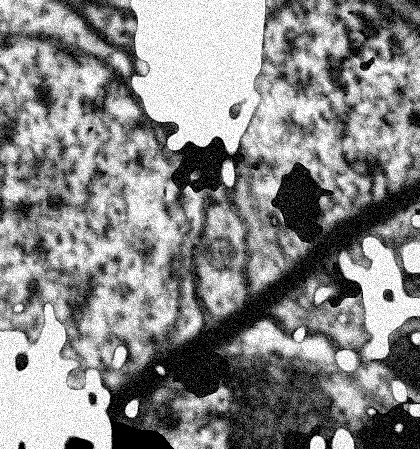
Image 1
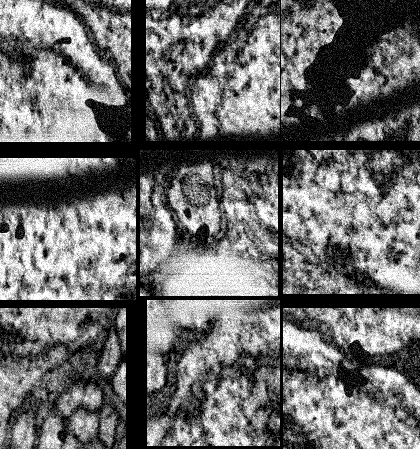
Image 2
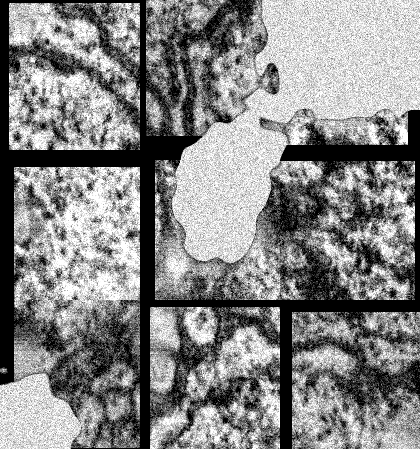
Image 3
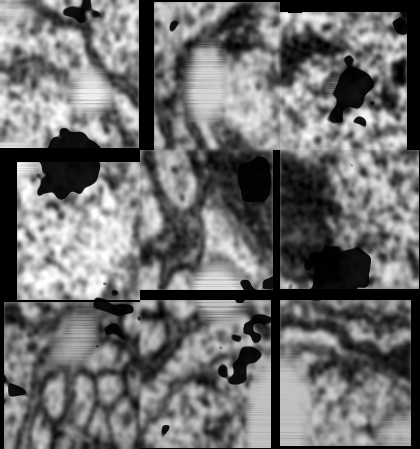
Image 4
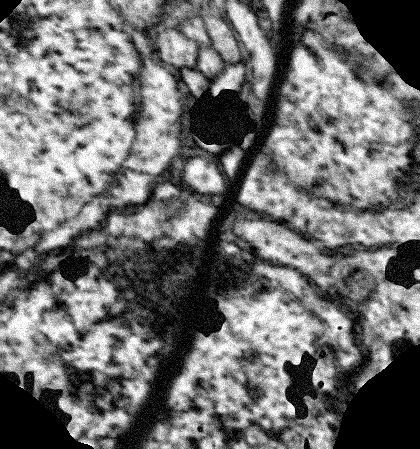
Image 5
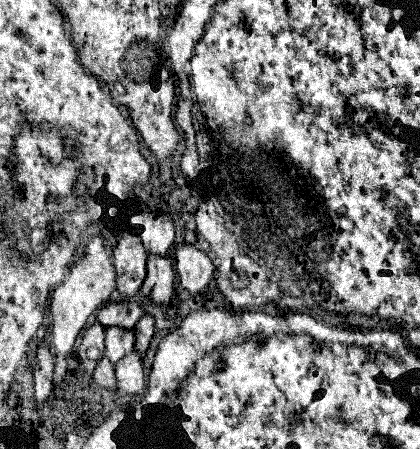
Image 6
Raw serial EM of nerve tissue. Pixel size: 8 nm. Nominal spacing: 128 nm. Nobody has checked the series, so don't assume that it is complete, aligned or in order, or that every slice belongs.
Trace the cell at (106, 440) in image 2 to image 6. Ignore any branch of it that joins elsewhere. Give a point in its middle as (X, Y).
(144, 332)

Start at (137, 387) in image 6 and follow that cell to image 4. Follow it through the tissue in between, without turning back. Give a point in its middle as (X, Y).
(124, 417)

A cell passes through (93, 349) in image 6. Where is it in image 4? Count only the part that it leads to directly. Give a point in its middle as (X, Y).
(84, 394)

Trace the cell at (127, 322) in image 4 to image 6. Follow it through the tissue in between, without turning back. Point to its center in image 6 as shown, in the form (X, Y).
(130, 255)

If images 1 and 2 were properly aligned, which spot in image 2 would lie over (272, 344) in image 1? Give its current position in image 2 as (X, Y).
(288, 356)

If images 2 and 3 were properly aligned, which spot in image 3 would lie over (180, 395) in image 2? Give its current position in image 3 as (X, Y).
(186, 421)

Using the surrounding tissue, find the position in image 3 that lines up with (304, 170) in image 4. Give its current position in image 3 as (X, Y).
(301, 192)

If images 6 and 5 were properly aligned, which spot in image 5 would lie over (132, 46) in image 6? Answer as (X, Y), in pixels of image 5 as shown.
(378, 293)

